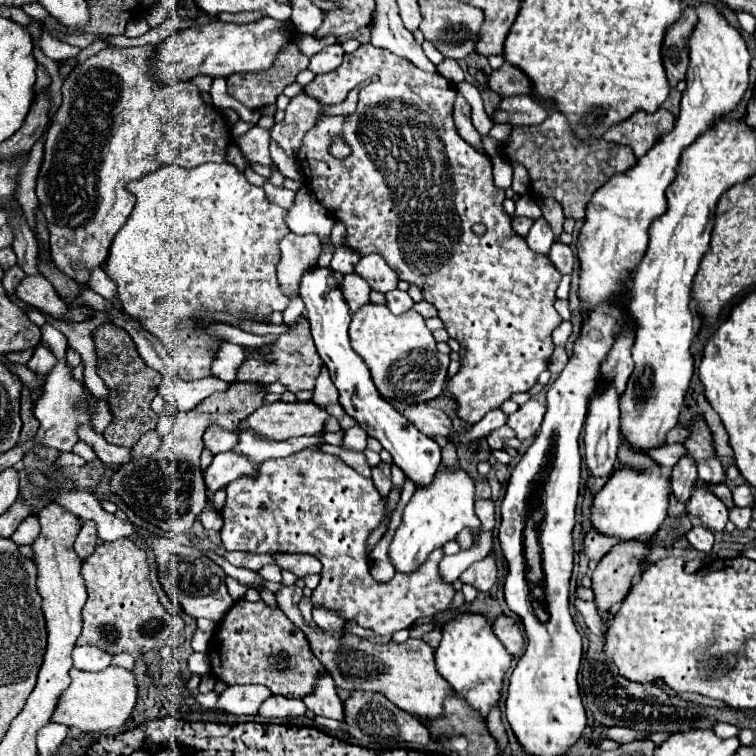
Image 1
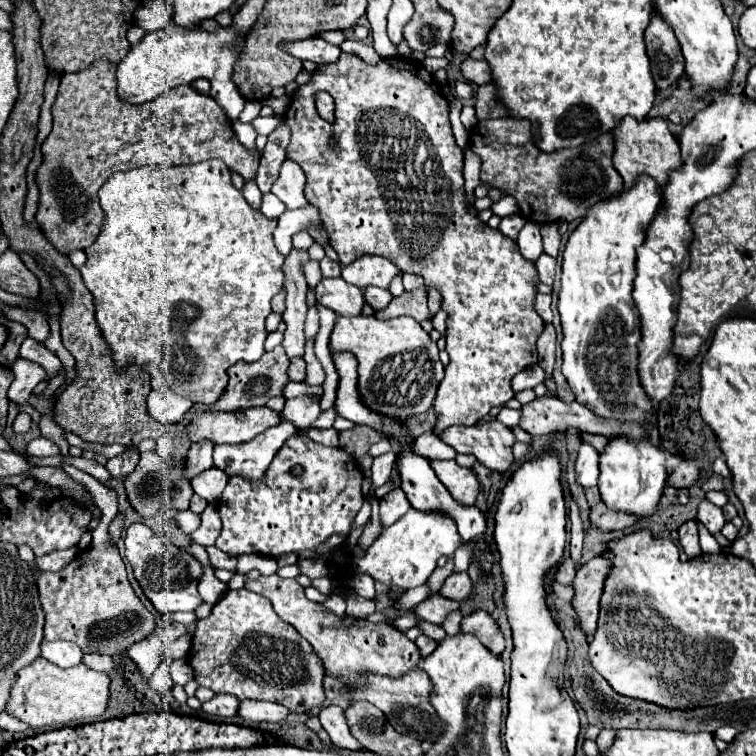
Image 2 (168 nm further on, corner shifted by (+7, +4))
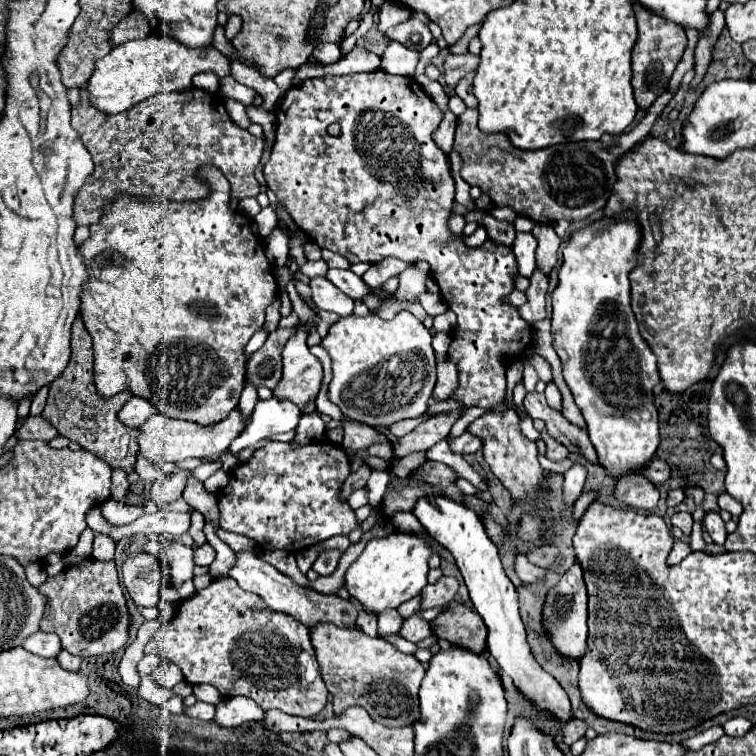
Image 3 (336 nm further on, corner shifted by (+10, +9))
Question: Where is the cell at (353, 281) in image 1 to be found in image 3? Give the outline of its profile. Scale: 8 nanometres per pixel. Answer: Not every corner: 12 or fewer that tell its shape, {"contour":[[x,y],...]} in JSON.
{"contour":[[326,277],[310,279],[318,309],[340,317],[354,301]]}

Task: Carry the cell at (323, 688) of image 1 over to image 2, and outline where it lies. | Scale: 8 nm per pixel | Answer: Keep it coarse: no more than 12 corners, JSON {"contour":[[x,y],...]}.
{"contour":[[339,706],[319,712],[321,726],[335,746],[363,750],[351,736]]}

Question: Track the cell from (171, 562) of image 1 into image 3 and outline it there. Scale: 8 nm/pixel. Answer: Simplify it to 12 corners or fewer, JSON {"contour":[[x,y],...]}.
{"contour":[[128,555],[122,579],[138,607],[158,607],[166,575],[156,555]]}

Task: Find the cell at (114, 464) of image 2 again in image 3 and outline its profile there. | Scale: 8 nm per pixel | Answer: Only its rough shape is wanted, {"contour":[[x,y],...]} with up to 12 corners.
{"contour":[[112,471],[112,499],[124,501],[130,487],[128,473]]}

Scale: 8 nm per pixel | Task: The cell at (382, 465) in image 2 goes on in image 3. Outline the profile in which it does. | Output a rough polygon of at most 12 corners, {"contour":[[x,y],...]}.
{"contour":[[372,471],[366,487],[378,507],[388,485],[384,471]]}

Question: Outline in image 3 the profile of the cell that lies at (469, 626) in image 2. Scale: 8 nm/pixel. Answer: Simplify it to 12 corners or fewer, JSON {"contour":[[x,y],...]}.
{"contour":[[456,603],[432,621],[436,637],[486,651],[486,625]]}

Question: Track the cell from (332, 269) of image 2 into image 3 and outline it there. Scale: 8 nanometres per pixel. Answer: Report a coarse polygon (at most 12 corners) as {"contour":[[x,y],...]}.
{"contour":[[324,259],[308,261],[300,269],[306,277],[326,275]]}

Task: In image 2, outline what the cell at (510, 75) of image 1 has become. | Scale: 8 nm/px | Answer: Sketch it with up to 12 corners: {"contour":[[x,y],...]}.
{"contour":[[463,60],[461,74],[467,82],[489,84],[485,60]]}

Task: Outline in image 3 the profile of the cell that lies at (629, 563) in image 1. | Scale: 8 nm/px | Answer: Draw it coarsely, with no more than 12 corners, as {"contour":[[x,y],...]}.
{"contour":[[574,563],[548,591],[544,627],[564,657],[580,659],[588,593]]}

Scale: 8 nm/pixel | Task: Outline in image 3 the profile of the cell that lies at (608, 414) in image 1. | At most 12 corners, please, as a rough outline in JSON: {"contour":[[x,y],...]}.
{"contour":[[574,463],[564,473],[564,501],[580,497],[588,469]]}

